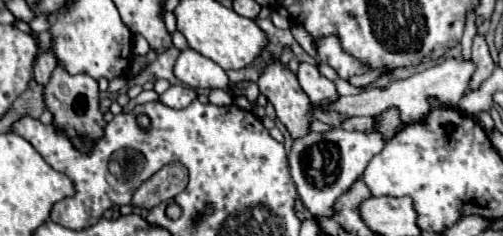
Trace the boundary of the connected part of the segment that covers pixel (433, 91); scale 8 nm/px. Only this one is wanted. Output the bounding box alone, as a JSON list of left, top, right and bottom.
[325,57,475,125]

